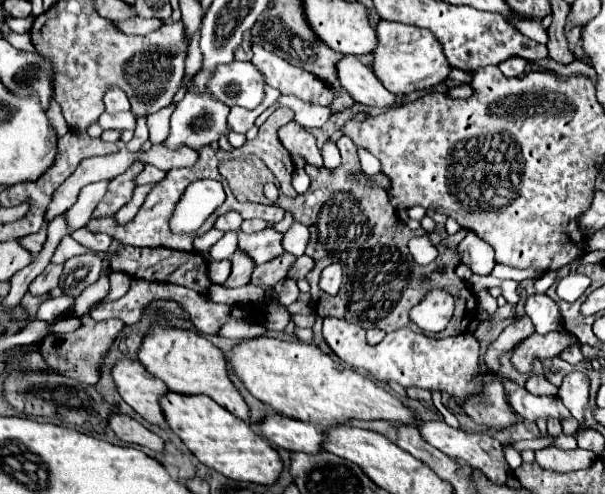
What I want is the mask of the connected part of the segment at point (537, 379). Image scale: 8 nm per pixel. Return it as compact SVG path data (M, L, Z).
M529 375L525 381L525 389L531 393L557 393L557 387L553 387L543 375Z

